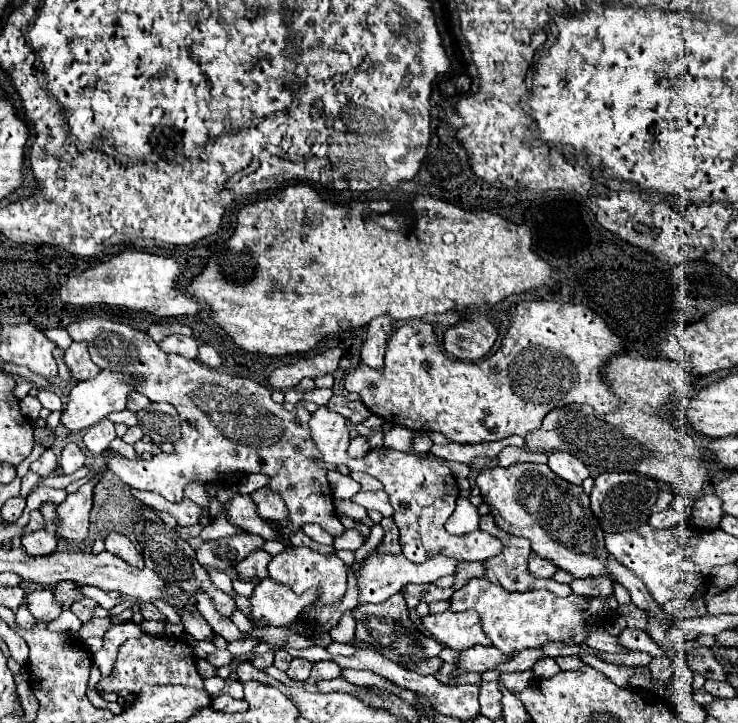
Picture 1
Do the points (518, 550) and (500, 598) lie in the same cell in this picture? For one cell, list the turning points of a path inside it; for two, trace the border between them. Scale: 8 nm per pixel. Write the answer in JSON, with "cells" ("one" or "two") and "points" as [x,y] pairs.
{"cells":"two","points":[[485,576],[492,583],[501,585],[503,589],[511,593],[527,593],[531,590],[545,589],[559,597]]}

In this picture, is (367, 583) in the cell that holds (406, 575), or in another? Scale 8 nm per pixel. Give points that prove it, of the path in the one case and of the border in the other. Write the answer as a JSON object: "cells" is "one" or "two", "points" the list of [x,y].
{"cells":"one","points":[[394,576],[381,582]]}

